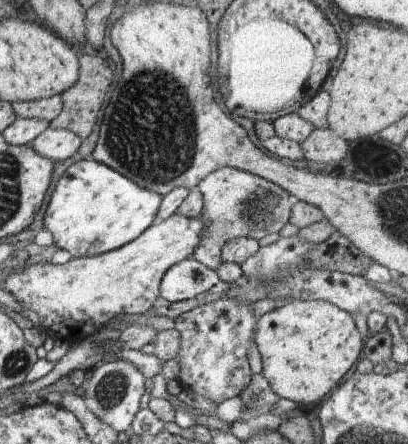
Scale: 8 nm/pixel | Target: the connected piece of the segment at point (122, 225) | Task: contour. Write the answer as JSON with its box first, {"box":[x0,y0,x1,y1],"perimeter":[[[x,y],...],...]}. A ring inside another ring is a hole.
{"box":[43,157,163,257],"perimeter":[[[89,157],[71,164],[58,180],[46,208],[43,225],[53,236],[53,244],[73,257],[97,256],[119,249],[138,238],[154,222],[163,196],[138,186],[130,178]]]}

